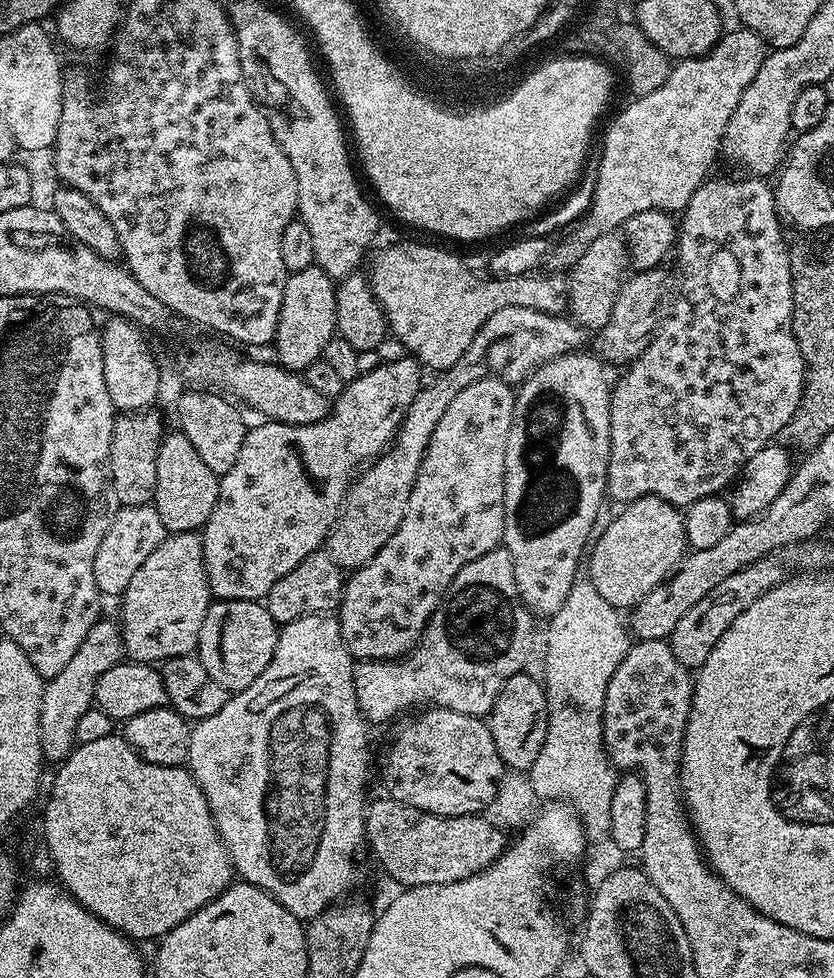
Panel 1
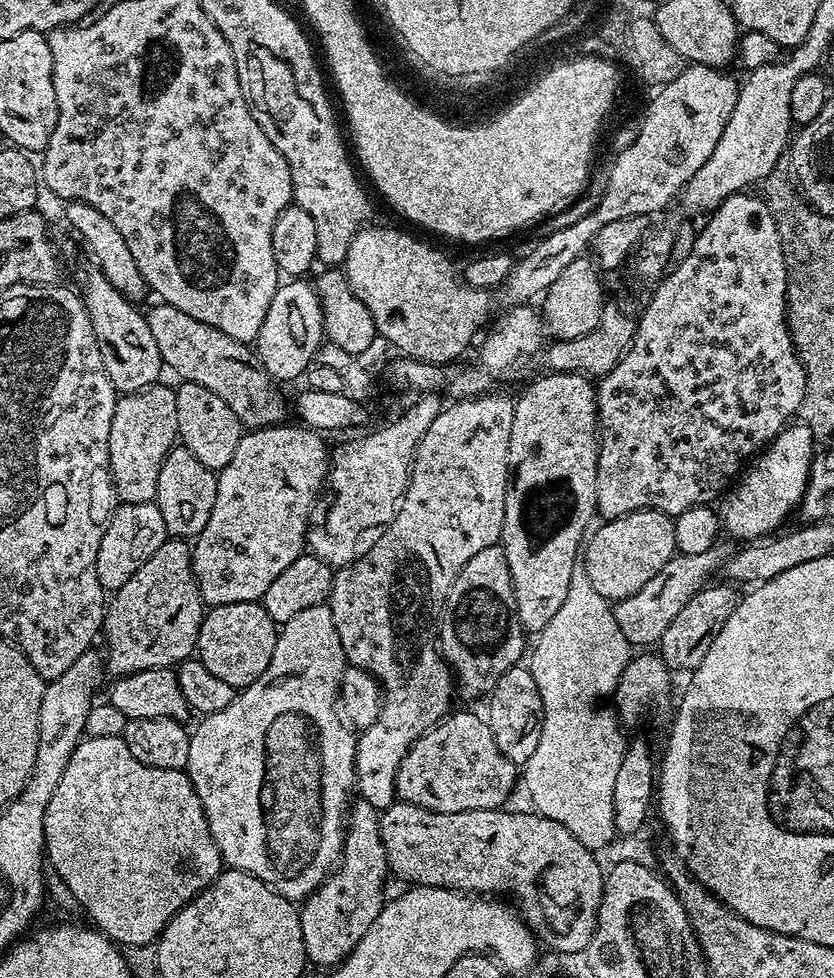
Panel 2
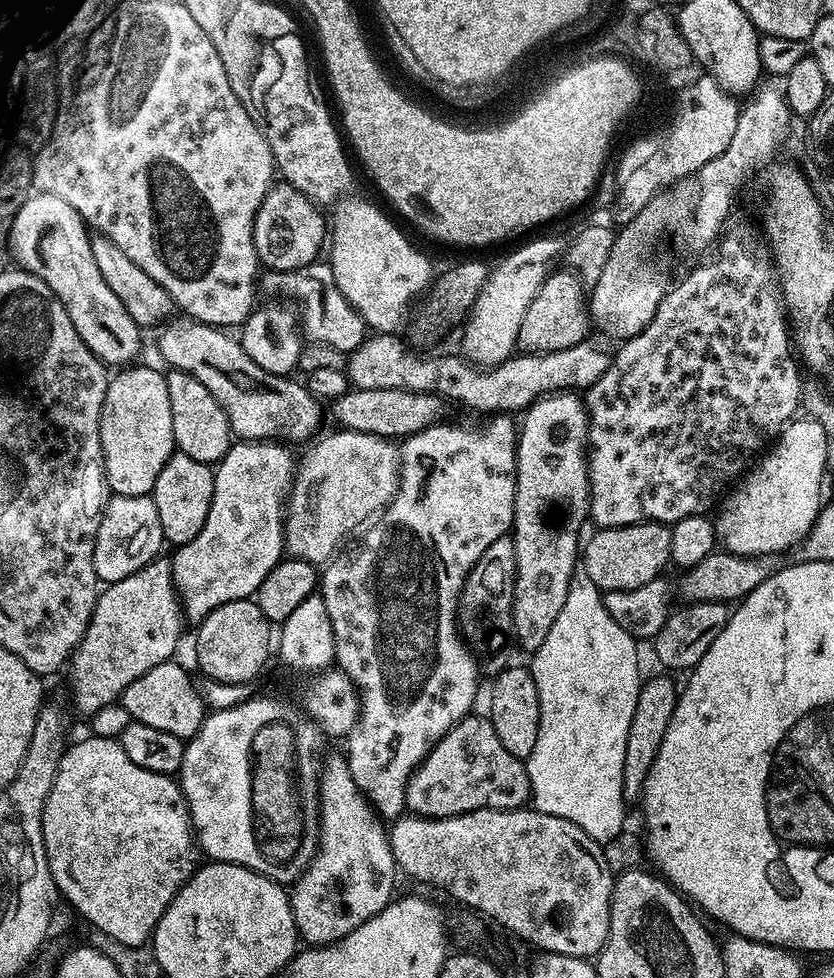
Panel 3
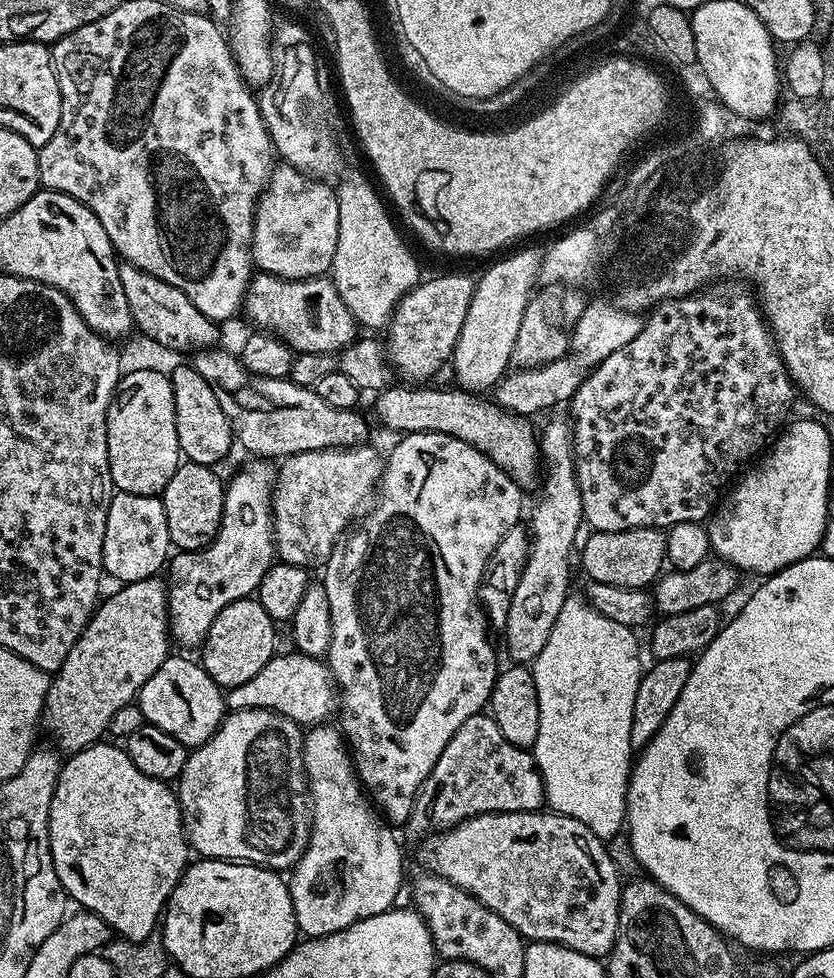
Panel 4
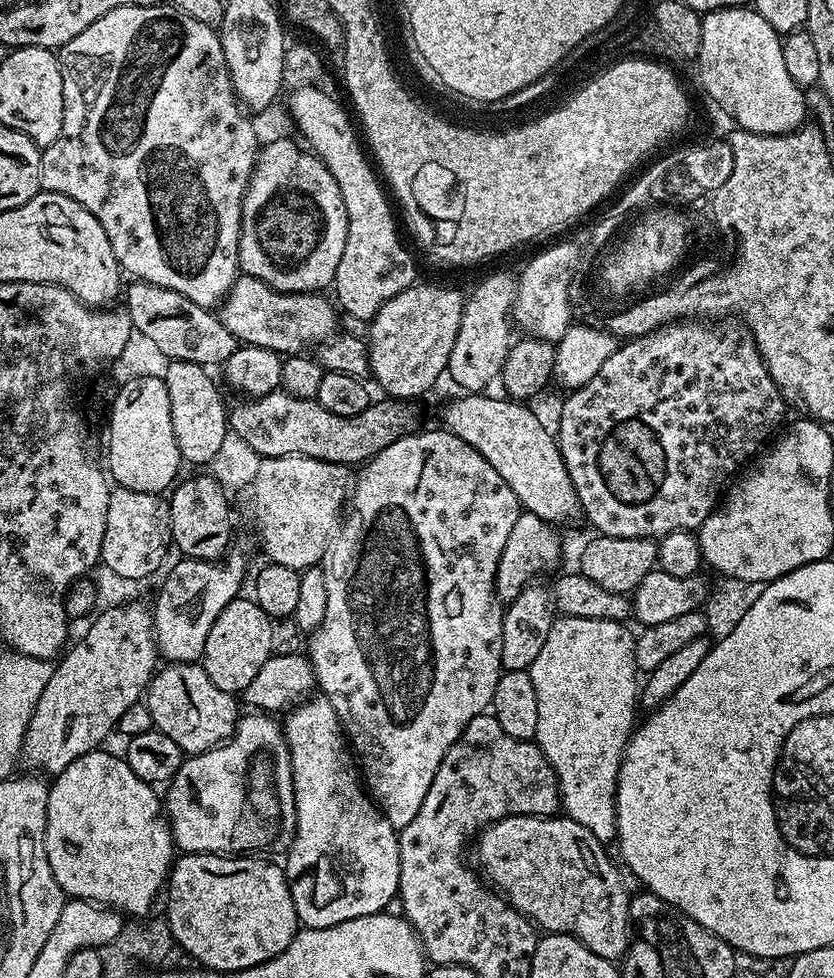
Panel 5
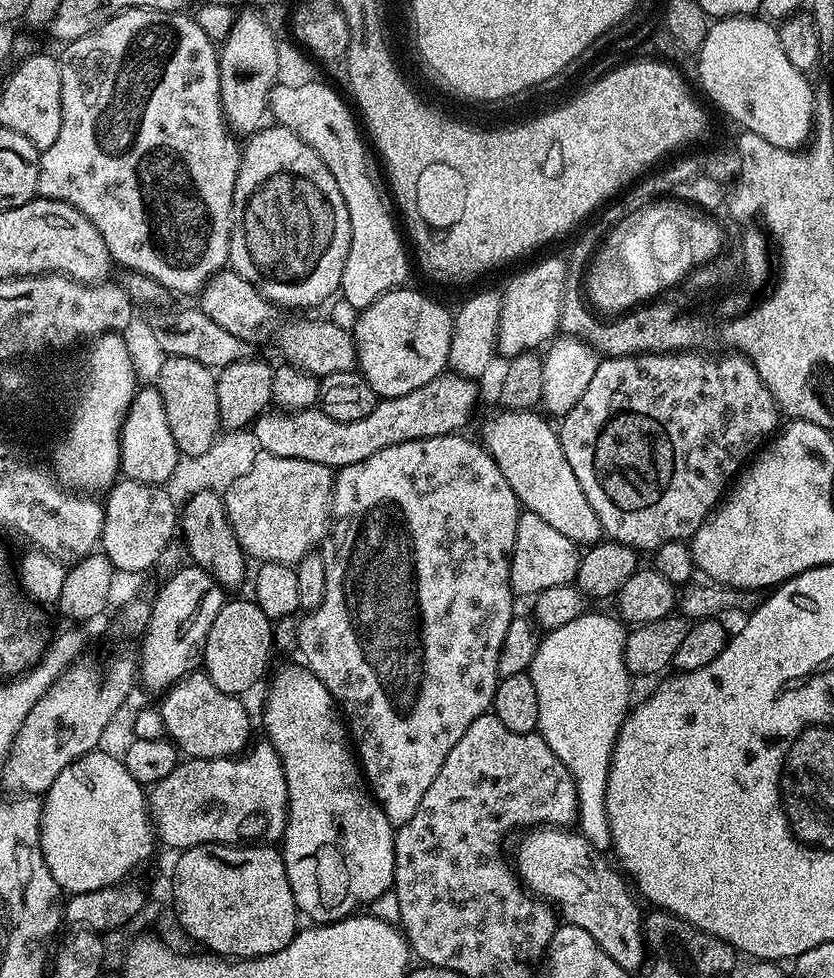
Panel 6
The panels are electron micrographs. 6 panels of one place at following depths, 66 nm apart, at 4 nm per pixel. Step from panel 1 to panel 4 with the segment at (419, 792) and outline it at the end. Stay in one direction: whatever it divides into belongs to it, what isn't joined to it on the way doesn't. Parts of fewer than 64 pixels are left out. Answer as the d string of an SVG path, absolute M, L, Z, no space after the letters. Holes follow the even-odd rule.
M481 714L462 722L458 734L454 734L446 750L442 750L442 758L434 762L434 770L430 770L416 796L410 824L421 834L435 834L487 812L538 812L544 807L544 783L531 751L506 742L506 738L502 738L502 730L498 730L491 715Z

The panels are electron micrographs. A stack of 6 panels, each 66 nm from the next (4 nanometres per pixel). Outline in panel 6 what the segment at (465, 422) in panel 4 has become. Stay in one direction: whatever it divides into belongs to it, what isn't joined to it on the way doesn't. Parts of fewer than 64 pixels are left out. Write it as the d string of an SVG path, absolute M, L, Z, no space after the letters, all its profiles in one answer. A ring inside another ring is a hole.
M500 410L484 424L484 449L494 458L498 470L502 470L506 482L510 482L510 490L514 490L517 501L527 511L538 514L538 518L554 526L554 530L570 538L574 545L599 544L604 527L598 522L598 514L594 514L586 494L582 494L582 486L578 478L574 478L570 462L566 462L566 450L562 450L557 429L553 425L551 428L543 418L536 410Z

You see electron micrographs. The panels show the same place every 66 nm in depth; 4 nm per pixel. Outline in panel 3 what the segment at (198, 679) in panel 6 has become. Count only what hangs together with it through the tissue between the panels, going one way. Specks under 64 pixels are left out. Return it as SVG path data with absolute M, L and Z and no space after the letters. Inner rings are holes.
M170 659L165 664L154 666L154 670L138 678L138 682L132 682L118 702L132 715L135 723L154 726L154 730L166 730L187 742L204 725L206 705L198 684L188 677L182 665L176 663L175 659Z

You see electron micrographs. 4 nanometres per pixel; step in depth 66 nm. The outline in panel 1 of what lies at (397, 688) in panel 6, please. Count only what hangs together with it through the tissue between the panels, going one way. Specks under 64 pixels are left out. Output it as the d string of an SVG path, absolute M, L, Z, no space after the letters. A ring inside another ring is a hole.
M491 374L483 376L478 382L466 386L450 406L446 406L446 414L442 414L442 422L434 426L434 434L428 443L426 454L420 463L418 478L414 482L414 490L410 494L410 502L398 530L394 530L392 537L385 542L382 550L370 558L363 566L355 569L345 579L344 593L340 595L340 606L338 609L338 619L342 638L348 647L348 653L356 660L395 660L403 658L412 651L420 642L420 635L424 632L424 627L428 625L428 620L435 614L436 609L440 607L441 600L444 599L444 593L452 585L452 579L474 558L486 554L492 548L497 547L504 539L504 471L506 470L506 442L510 438L510 426L514 418L514 406L516 405L516 392L513 385L499 379Z

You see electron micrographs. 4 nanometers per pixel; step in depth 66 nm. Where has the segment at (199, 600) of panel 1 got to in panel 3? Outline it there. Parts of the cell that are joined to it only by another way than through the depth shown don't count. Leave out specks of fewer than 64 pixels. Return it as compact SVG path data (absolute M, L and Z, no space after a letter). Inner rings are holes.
M157 558L142 570L107 585L96 599L96 610L92 622L76 651L72 654L72 700L85 717L91 718L106 706L117 703L120 695L132 682L138 682L144 674L154 670L154 666L165 664L177 654L180 635L184 632L186 617L181 603L180 593L176 589L176 579L172 573L172 561Z

